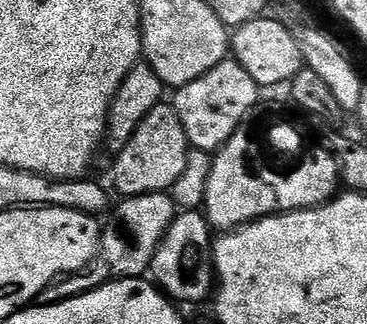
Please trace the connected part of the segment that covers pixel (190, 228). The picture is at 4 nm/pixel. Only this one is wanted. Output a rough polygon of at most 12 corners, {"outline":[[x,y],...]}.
{"outline":[[177,211],[150,276],[169,300],[213,295],[214,229],[203,211]]}

